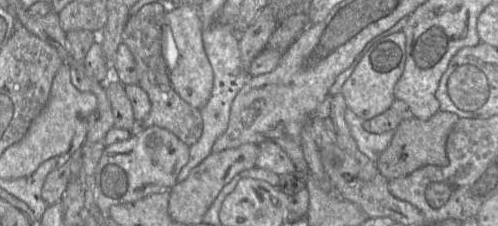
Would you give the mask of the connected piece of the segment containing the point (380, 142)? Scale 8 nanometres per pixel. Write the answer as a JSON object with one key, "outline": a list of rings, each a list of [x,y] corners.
{"outline":[[[349,108],[345,112],[345,119],[358,149],[376,163],[380,154],[390,144],[394,131],[379,134],[367,132],[362,126],[363,120]]]}

